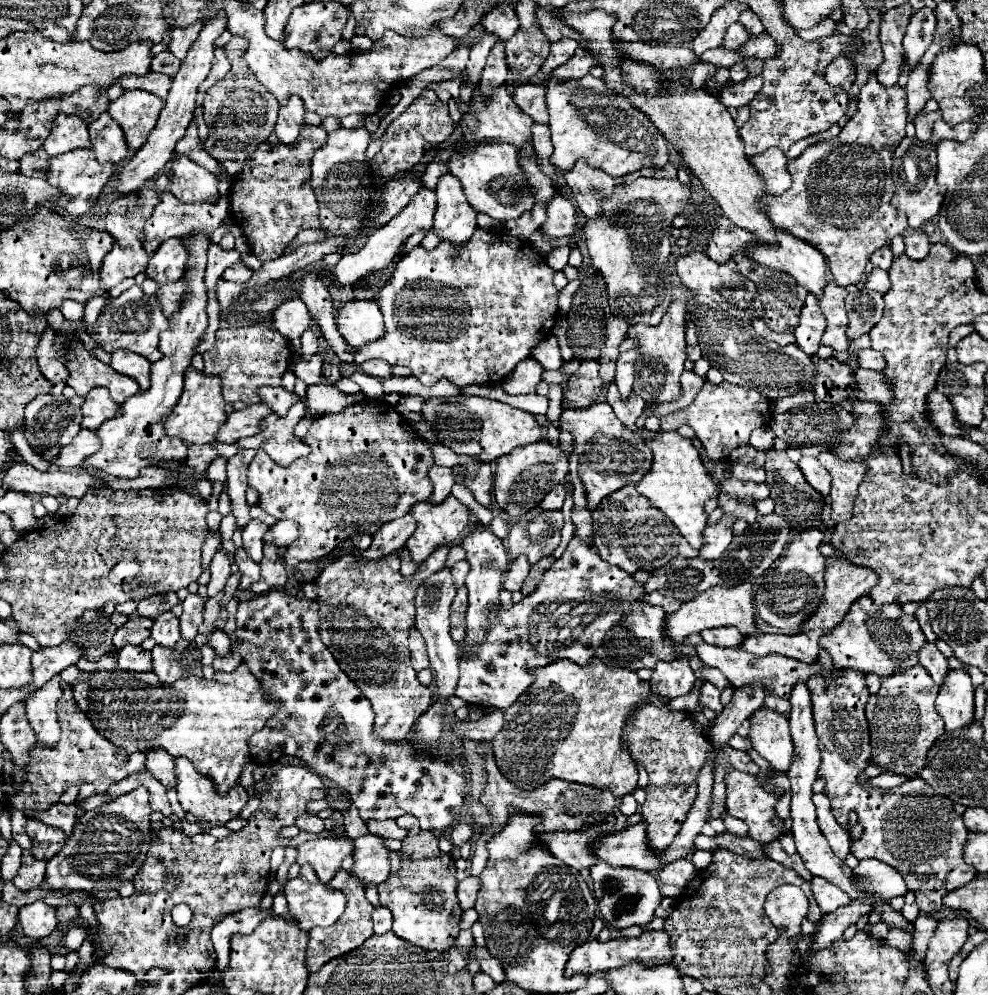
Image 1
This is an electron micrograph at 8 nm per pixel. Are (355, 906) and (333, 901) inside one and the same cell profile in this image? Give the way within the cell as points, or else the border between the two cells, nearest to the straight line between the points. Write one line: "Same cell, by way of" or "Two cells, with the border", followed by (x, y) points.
Two cells, with the border (309, 932), (314, 927), (331, 927), (345, 911), (346, 898), (342, 890), (331, 888), (328, 884)

